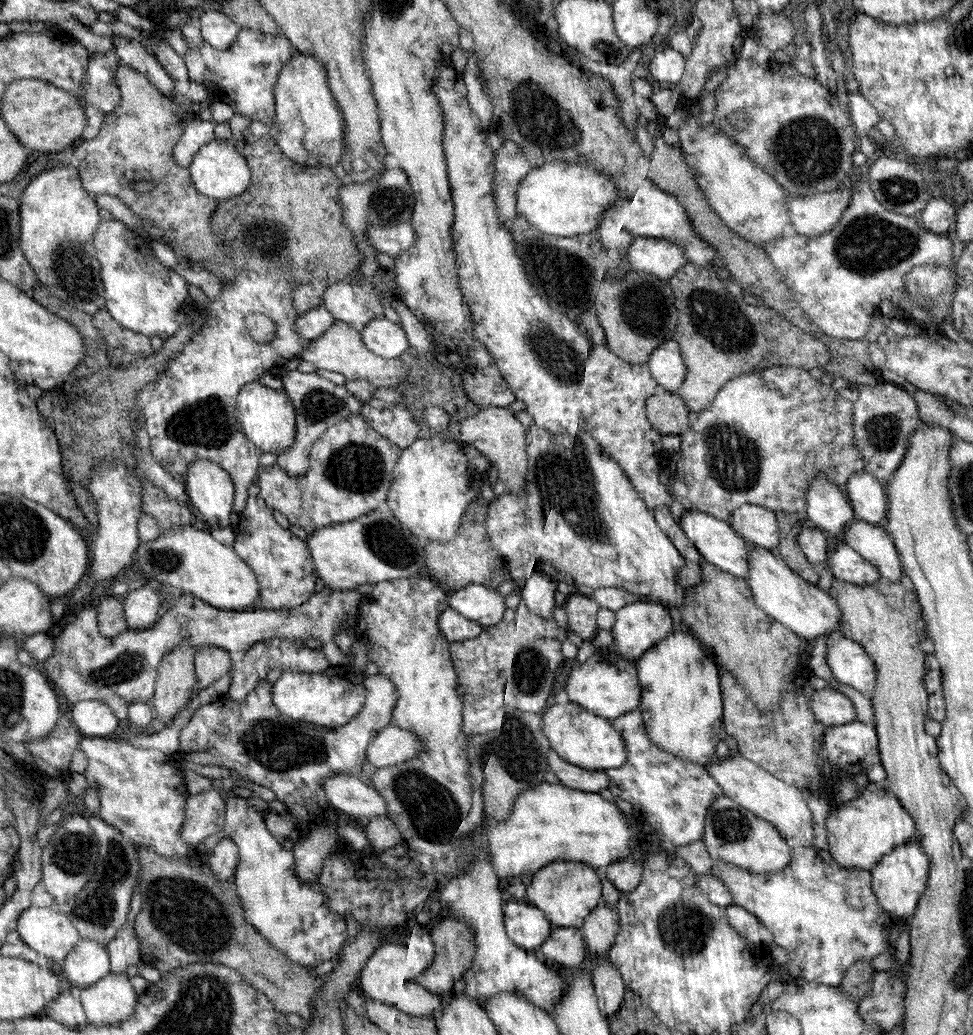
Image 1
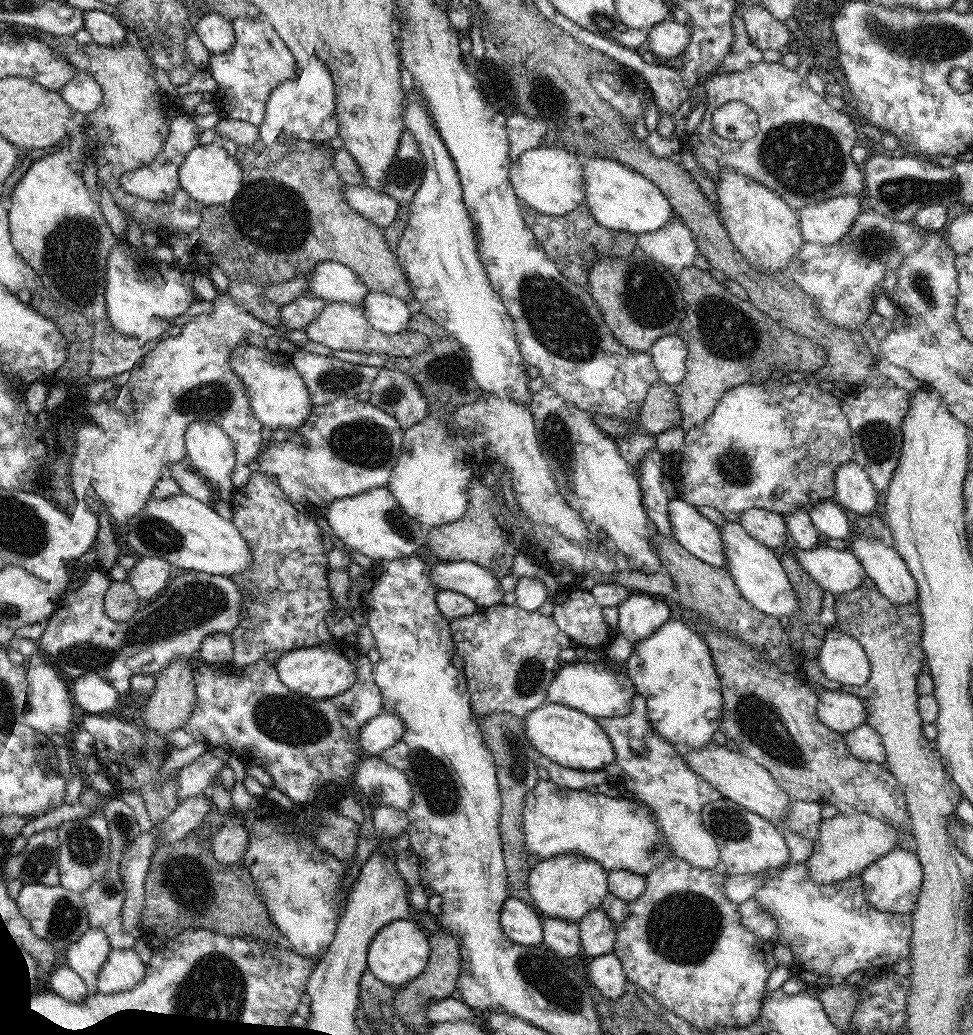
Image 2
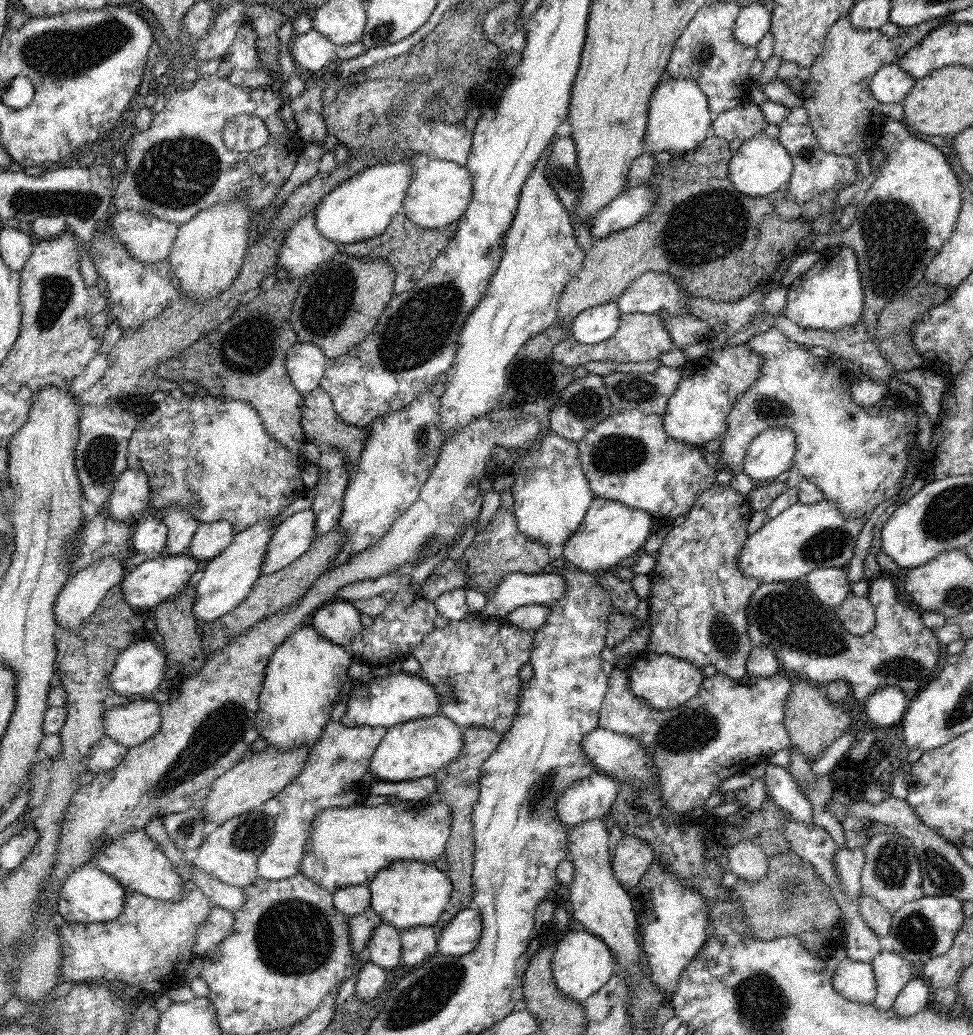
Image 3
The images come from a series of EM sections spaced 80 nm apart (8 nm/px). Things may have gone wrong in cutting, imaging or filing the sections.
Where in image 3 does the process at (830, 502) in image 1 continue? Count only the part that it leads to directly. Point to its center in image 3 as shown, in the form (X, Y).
(150, 536)

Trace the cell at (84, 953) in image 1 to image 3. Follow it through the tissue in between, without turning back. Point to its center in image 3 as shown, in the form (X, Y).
(890, 971)

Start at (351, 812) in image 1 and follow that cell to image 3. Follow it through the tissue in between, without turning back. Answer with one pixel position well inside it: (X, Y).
(589, 798)

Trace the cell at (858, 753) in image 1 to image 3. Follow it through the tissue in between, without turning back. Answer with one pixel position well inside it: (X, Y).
(106, 754)

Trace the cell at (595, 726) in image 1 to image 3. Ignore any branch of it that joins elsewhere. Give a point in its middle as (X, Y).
(419, 749)

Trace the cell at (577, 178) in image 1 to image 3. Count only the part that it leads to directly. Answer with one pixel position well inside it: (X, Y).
(437, 195)

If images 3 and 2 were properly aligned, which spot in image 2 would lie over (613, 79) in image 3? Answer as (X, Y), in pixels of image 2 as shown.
(364, 67)

